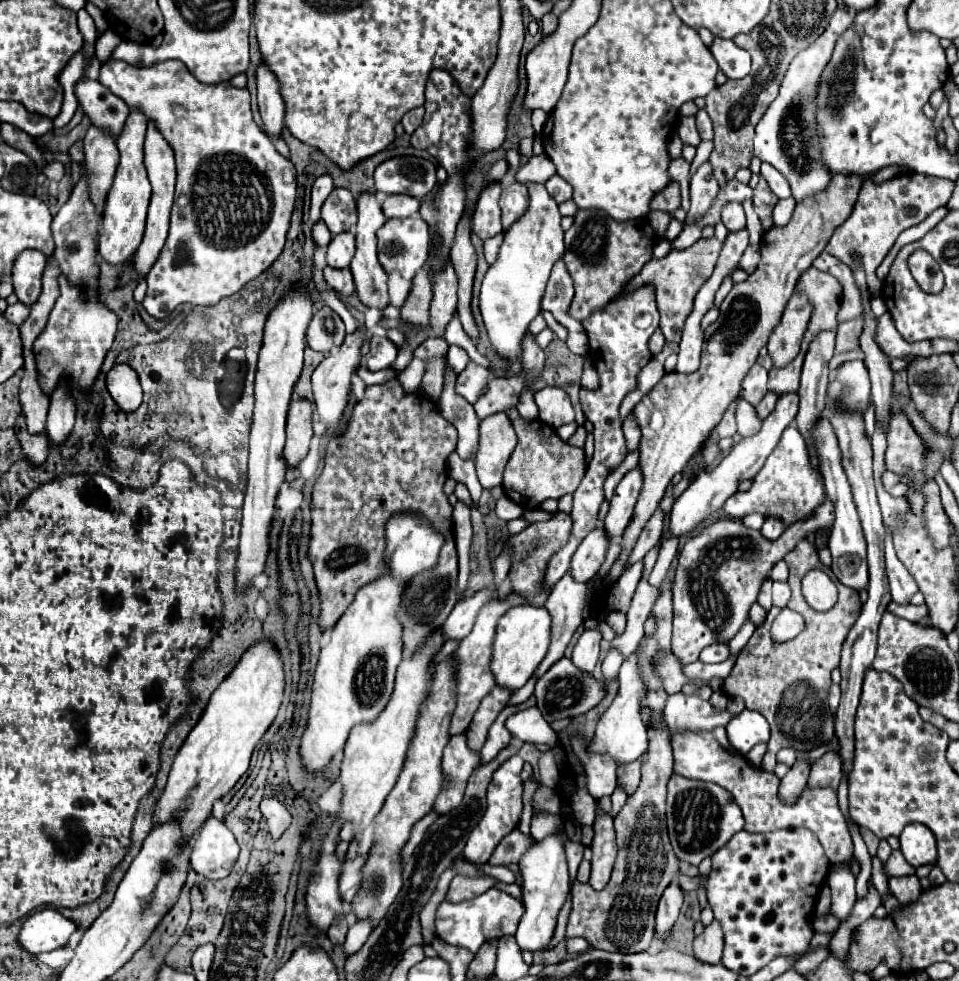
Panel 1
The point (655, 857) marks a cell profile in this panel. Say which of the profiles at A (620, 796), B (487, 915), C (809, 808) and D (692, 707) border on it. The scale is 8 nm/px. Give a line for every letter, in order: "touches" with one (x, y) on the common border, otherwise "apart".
A: touches (621, 807)
B: apart
C: touches (672, 754)
D: touches (665, 731)

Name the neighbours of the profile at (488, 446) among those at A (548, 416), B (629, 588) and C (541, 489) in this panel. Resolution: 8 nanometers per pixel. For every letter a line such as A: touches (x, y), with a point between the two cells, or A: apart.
A: apart
B: apart
C: touches (513, 449)

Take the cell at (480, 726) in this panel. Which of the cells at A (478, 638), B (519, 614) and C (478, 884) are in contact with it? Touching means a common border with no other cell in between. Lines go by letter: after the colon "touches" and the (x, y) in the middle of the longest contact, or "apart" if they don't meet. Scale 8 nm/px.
A: touches (478, 707)
B: touches (505, 686)
C: apart

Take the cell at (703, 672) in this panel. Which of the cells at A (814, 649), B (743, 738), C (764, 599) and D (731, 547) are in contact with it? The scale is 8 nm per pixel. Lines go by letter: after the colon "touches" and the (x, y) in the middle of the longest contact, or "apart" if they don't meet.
A: touches (731, 669)
B: apart
C: apart
D: touches (690, 662)

